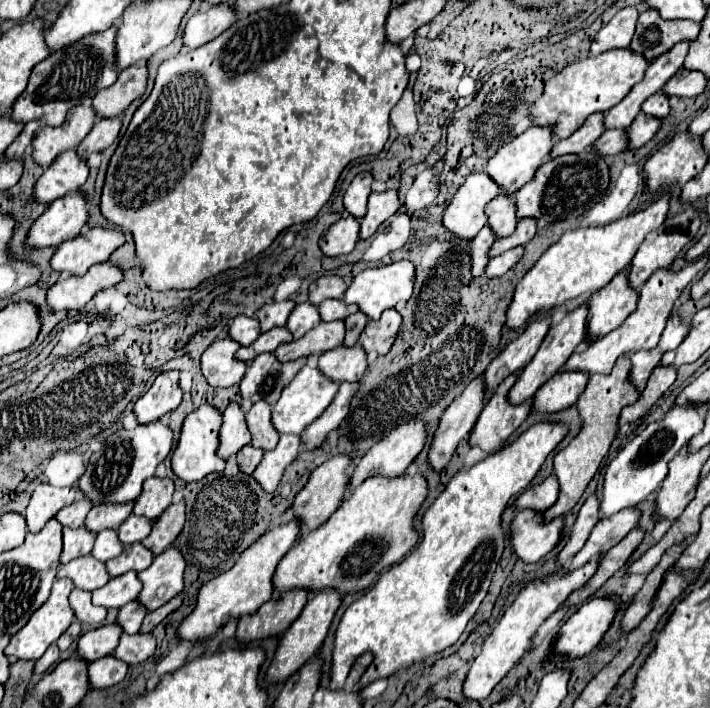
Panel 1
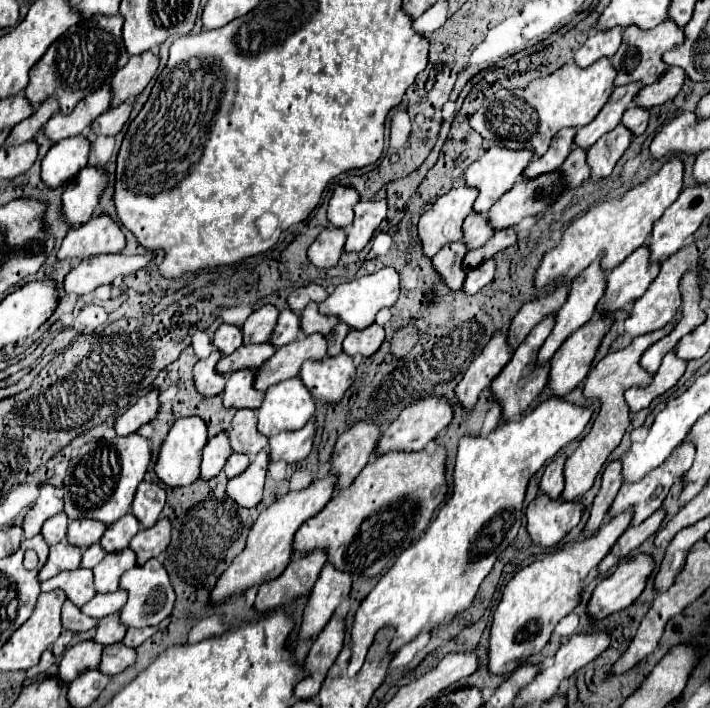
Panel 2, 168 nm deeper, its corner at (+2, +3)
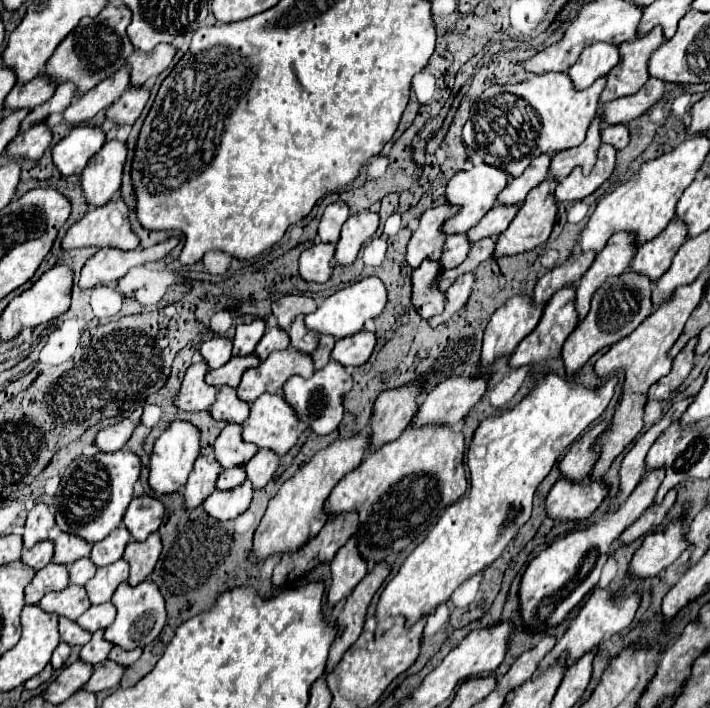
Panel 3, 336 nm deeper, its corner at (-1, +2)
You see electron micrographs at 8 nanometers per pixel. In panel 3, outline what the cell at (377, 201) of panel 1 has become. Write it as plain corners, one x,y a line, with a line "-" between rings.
370,210
352,214
342,226
342,236
340,236
340,242
336,244
336,260
340,264
352,264
362,244
368,238
372,238
372,234
378,230
378,222
380,222
380,216

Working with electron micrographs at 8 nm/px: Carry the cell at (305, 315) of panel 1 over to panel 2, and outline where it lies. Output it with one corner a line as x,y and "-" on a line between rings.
285,309
285,311
279,313
279,321
275,325
275,331
271,333
269,343
275,349
279,349
279,347
283,347
283,345
287,345
291,341
297,341
299,333
301,333
301,329
299,329
297,313
293,313
291,309

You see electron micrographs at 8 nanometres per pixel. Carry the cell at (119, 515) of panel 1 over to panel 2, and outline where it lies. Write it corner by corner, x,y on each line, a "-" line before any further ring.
75,519
69,523
67,529
67,543
71,545
79,545
79,549
87,549
93,543
97,543
101,539
101,535
105,533
105,525
99,521
91,521
91,519

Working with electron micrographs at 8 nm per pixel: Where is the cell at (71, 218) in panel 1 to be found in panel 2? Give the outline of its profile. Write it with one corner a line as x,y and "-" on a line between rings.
91,167
79,171
77,177
69,181
63,193
63,217
71,227
79,227
87,223
109,185
107,171
103,167

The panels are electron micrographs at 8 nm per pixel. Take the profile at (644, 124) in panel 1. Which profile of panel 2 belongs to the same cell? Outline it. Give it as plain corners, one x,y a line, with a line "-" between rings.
619,125
611,133
603,135
595,145
591,145
591,149
587,151
587,165
591,169
589,179
593,183
611,175
613,167
617,165
617,161
629,147
631,139
633,139
633,135
623,125

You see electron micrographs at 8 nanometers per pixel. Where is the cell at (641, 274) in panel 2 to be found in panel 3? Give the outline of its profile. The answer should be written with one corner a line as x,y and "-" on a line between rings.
670,222
664,232
660,232
656,238
636,250
636,258
630,264
630,272
642,274
656,282
662,274
666,274
672,264
672,258
676,256
684,240
686,226
682,226
682,222

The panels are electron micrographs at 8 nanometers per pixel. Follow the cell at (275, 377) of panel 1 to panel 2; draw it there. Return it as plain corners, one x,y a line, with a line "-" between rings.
249,369
231,373
223,389
223,405
235,409
259,409
263,401
263,393
253,389
253,379
255,373

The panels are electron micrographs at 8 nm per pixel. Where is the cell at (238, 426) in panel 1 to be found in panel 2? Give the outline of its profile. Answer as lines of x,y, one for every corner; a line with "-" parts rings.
219,433
203,449
203,461
201,461
201,481
209,481
211,477
217,477
223,469
227,457
231,455
231,445
227,441
227,433

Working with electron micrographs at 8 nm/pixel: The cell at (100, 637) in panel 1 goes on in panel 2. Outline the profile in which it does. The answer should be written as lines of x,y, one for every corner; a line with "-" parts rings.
83,641
83,643
69,647
59,663
57,679
63,685
69,685
81,673
97,669
99,661
101,661
101,653
103,653
103,647
93,641

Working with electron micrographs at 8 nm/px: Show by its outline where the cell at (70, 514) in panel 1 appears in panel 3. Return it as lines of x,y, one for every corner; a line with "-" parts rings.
48,538
48,540
40,540
28,552
24,552
22,560
28,562
28,566
32,566
34,570
40,570
52,560
52,556
54,556
54,542

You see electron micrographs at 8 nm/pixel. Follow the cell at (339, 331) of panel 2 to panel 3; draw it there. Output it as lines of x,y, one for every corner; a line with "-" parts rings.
330,334
320,336
318,348
312,352
316,370
318,370
318,368
324,368
324,366
330,362
330,352
332,352
332,346
334,346
334,344
336,344
336,338
334,338
334,336
330,336

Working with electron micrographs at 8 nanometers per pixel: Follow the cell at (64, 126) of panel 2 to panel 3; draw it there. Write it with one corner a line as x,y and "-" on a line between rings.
122,68
112,78
106,78
106,82
100,82
98,86
94,86
94,90
88,90
84,96
76,98
62,114
64,120
72,126
86,124
98,112
112,106
112,102
116,102
122,96
122,92
128,88
128,84
130,84
130,72
128,72
128,68

